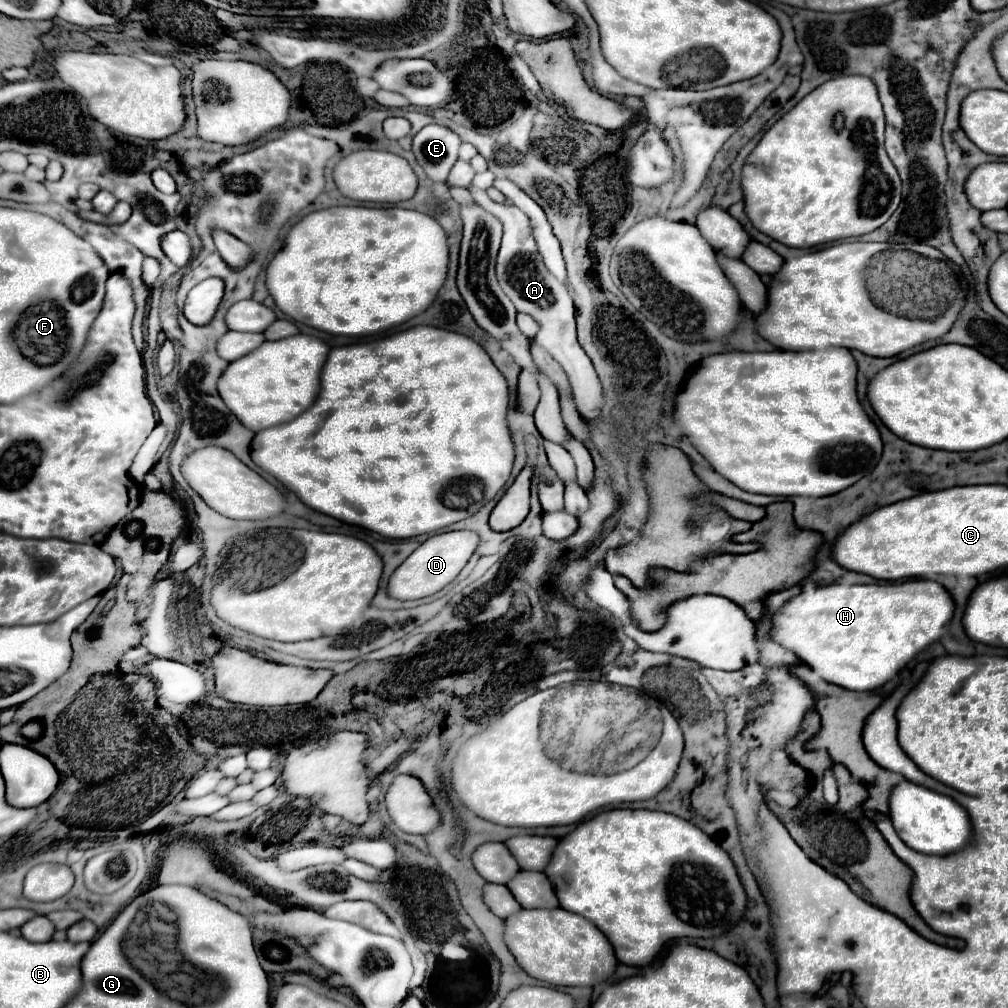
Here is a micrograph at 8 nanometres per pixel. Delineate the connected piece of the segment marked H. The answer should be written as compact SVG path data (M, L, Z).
M908 580L900 584L830 584L814 592L802 592L772 616L774 640L814 668L824 680L846 690L866 692L884 686L926 646L938 642L954 616L954 600L944 586L932 580Z

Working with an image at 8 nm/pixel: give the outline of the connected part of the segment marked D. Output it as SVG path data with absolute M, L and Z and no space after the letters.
M472 530L444 532L444 534L436 534L436 536L428 538L390 576L388 594L392 598L398 598L398 600L418 600L418 598L426 598L426 596L436 594L438 590L448 586L460 574L460 570L468 564L468 560L476 552L478 544L480 544L480 536Z

